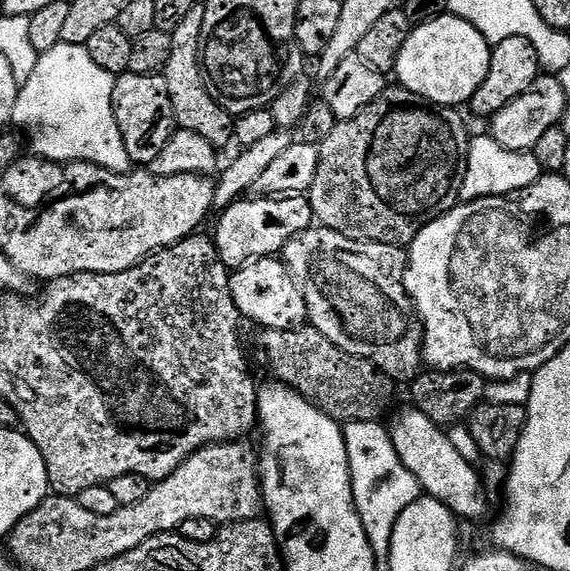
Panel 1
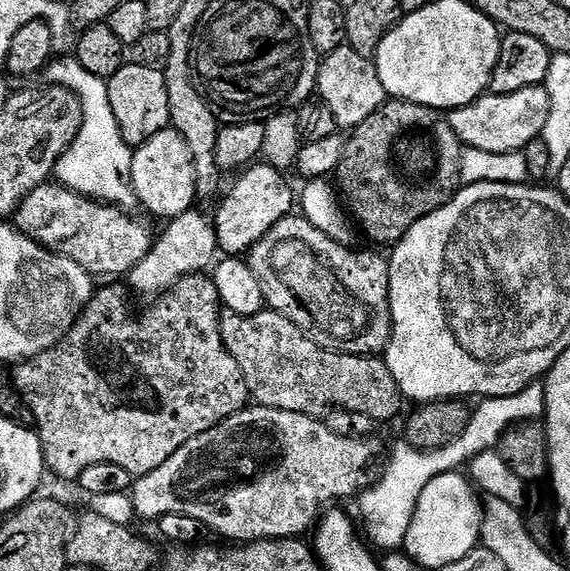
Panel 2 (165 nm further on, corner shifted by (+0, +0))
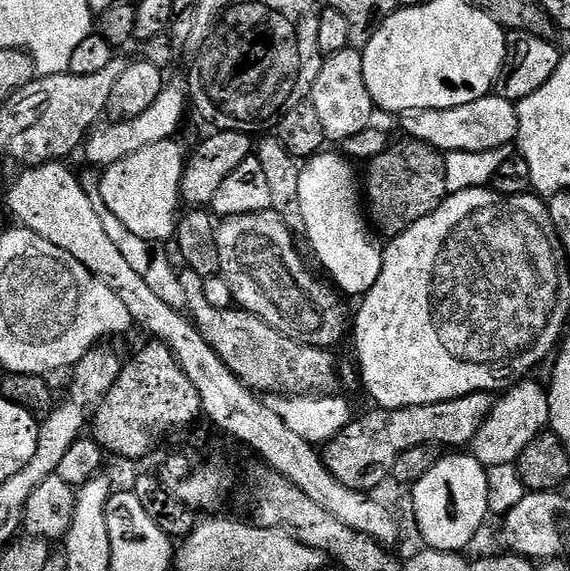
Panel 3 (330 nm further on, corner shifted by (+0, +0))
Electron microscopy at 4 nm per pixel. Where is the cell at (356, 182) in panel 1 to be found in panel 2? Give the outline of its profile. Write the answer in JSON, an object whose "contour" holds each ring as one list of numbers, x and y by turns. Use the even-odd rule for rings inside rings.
{"contour":[[389,99,378,110,374,110,374,114,370,114,370,118,366,118,366,122,362,122,358,127,351,129,350,135,344,140,344,153,338,162,334,173,334,184,338,189,338,195,351,219,354,221,355,227,360,228,373,240,376,244,388,244,387,246,395,246,400,243,401,238,416,225,419,220,426,218,430,214,434,214,434,210,438,210,442,206,452,203,452,197,456,195,461,187,460,182,460,154,462,145,460,139,454,134,454,130,448,125,447,119,437,109,427,108,421,104,415,104,409,100]]}

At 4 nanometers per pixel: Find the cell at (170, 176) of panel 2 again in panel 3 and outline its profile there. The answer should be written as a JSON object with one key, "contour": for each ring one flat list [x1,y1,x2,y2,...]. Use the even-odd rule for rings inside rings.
{"contour":[[171,139,142,146,142,150,107,165,103,169,104,177,99,177,99,196,106,210,110,210,130,234,138,234,138,238,168,242,176,235,176,222,182,208,180,183,186,159,186,152,176,143]]}

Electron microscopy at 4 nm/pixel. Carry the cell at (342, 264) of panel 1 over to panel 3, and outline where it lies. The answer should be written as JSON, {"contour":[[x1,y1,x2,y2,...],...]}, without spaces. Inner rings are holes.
{"contour":[[271,210,221,219,216,226,220,275,230,286,235,307,257,315,286,338,335,349,344,331,349,331,350,312,344,309,345,301,335,287,312,277,292,240,293,232]]}

